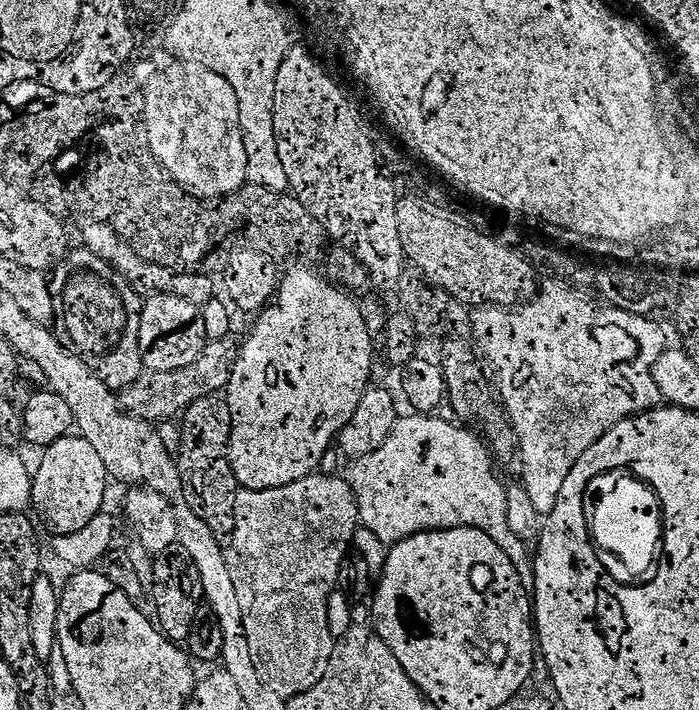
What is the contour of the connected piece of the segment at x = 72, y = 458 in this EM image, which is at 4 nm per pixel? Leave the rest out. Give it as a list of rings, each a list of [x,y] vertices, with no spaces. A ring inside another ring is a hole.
[[[79,434],[61,436],[45,448],[48,449],[32,477],[32,508],[53,528],[56,536],[83,532],[105,507],[104,495],[108,492],[110,477],[102,457]]]

